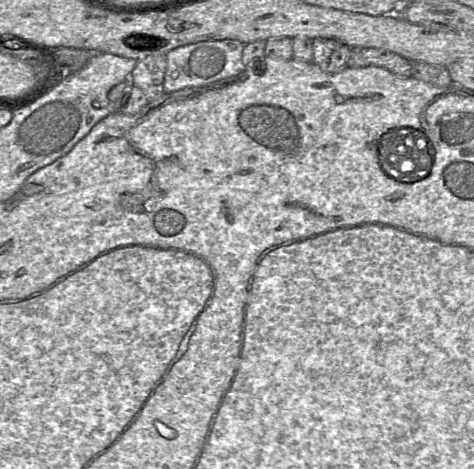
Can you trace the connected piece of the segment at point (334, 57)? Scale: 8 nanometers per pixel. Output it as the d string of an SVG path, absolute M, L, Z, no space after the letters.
M313 39L313 60L326 73L336 73L347 67L351 48L334 39Z

